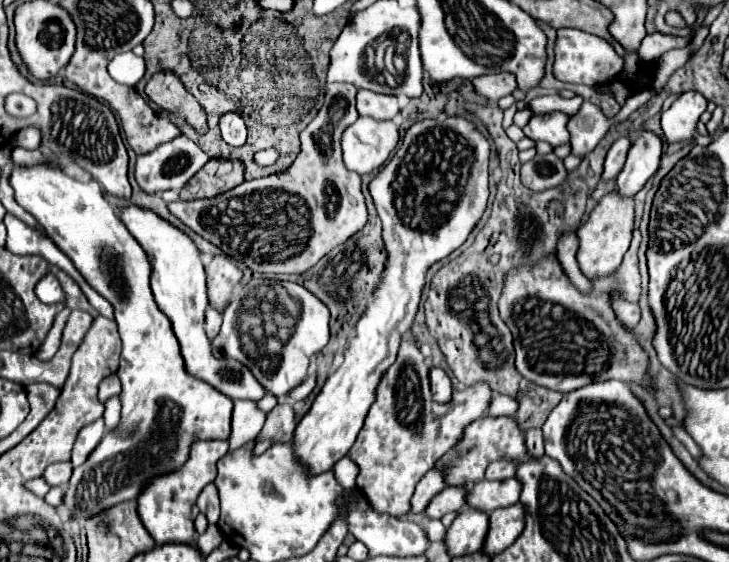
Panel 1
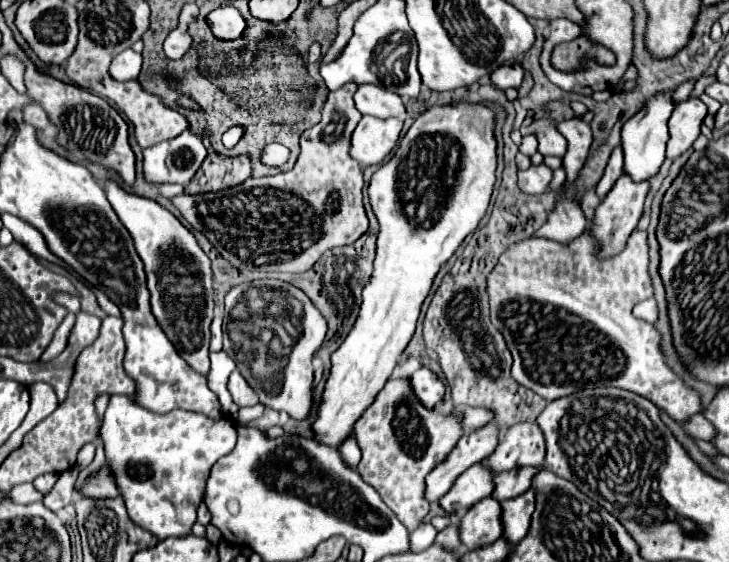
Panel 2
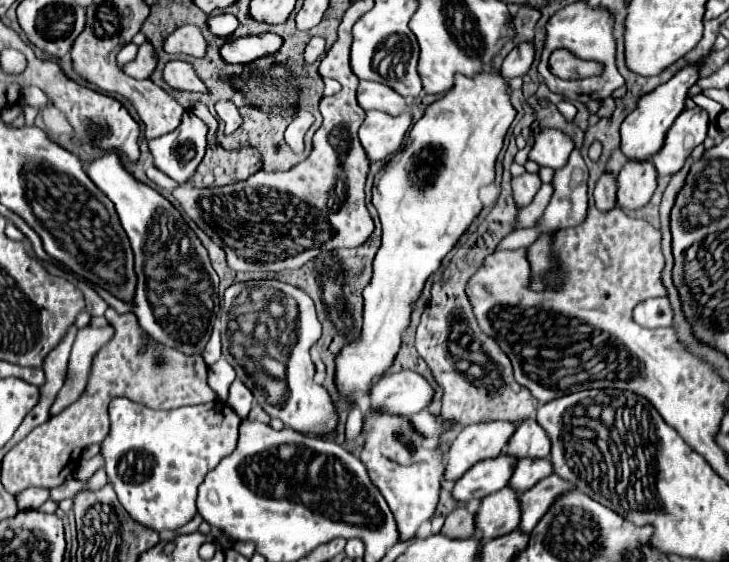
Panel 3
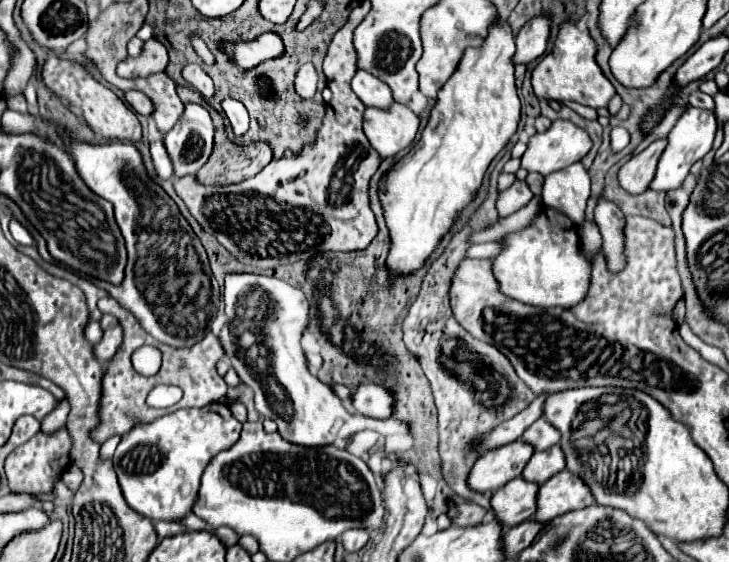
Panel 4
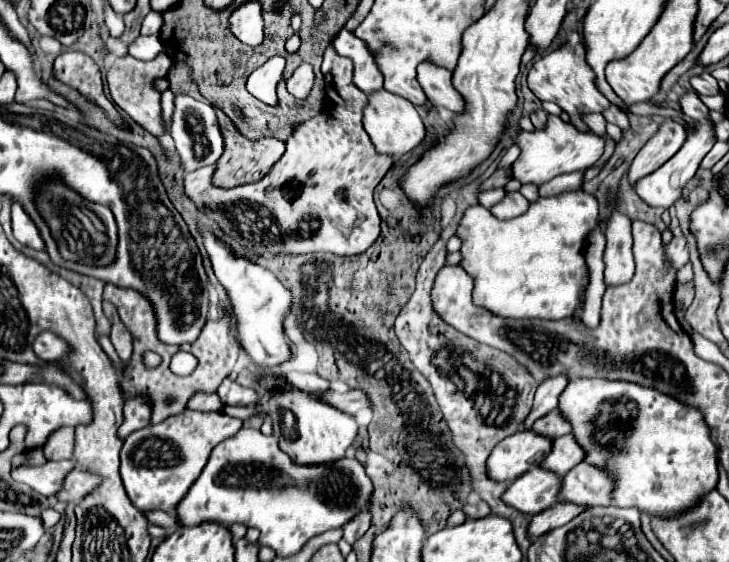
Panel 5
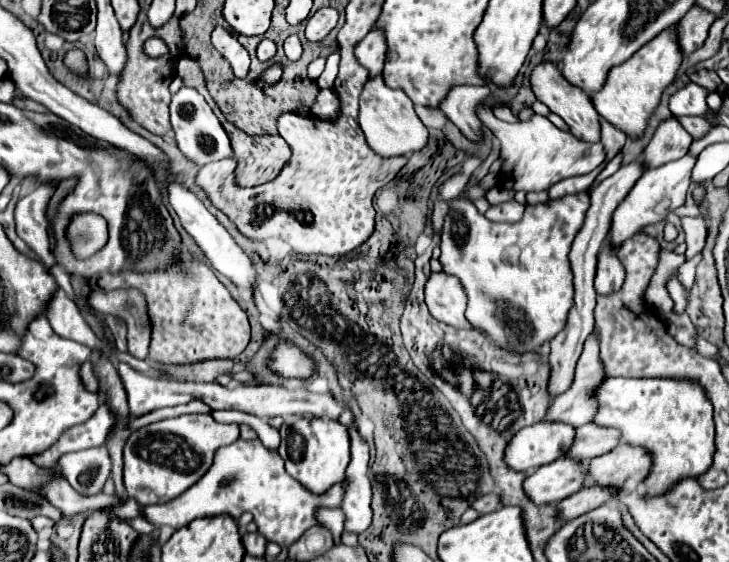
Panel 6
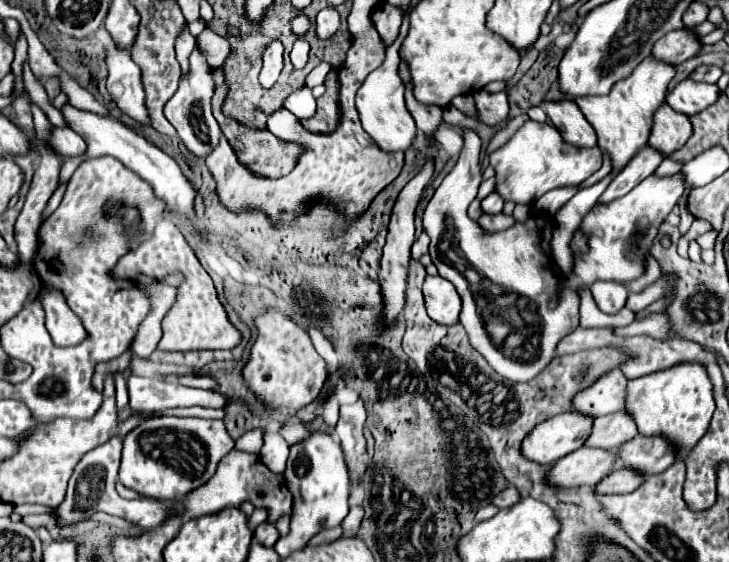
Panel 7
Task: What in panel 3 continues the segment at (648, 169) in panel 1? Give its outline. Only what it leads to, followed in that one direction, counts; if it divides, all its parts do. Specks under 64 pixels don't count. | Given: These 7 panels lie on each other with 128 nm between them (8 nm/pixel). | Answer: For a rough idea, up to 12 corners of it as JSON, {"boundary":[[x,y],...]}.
{"boundary":[[698,66],[644,94],[620,126],[628,160],[652,160],[684,110]]}

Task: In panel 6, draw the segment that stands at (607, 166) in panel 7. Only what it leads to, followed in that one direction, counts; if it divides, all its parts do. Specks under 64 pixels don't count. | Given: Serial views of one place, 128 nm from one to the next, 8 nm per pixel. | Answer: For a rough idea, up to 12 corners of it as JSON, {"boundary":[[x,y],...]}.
{"boundary":[[606,118],[600,120],[608,160],[624,146],[626,134]]}

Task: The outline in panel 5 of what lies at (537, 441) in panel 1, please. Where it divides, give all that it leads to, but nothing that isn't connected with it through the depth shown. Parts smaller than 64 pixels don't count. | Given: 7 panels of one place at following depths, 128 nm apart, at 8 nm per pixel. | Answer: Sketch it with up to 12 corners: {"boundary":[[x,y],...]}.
{"boundary":[[544,416],[534,422],[532,430],[556,440],[570,432],[562,416]]}

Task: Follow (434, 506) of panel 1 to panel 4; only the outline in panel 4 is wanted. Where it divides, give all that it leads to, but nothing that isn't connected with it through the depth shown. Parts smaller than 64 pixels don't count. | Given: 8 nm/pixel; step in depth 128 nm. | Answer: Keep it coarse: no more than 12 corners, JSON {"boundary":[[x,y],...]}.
{"boundary":[[516,440],[486,452],[468,488],[494,492],[522,474],[532,446]]}

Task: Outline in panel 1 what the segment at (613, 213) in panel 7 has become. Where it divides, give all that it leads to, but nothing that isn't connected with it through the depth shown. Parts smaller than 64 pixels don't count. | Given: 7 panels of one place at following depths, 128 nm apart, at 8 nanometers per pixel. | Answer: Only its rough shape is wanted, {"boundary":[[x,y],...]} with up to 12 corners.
{"boundary":[[684,92],[662,112],[668,142],[694,136],[708,100]]}

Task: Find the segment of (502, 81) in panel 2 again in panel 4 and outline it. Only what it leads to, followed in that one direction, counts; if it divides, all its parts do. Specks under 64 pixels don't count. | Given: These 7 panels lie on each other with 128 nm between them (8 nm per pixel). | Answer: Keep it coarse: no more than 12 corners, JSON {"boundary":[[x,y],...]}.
{"boundary":[[538,16],[516,36],[512,62],[530,64],[548,44],[550,20]]}

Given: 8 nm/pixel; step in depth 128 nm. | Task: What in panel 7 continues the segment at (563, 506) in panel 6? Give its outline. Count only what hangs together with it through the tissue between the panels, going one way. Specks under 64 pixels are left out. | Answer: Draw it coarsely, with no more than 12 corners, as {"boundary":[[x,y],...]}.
{"boundary":[[616,468],[596,494],[628,494],[644,482],[638,472]]}

